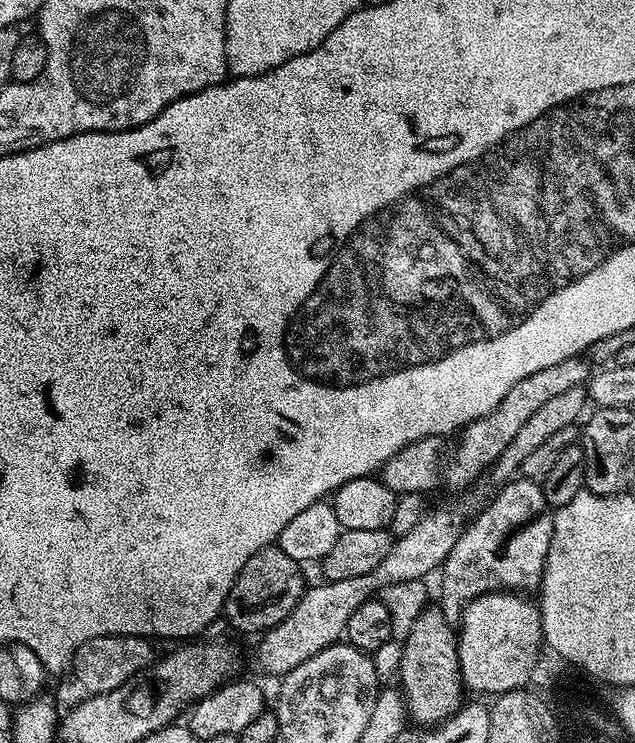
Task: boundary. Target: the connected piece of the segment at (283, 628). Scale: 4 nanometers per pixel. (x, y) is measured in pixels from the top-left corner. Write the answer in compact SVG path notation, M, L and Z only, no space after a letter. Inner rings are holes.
M468 496L465 500L448 500L438 508L425 511L421 520L413 529L397 535L393 539L390 554L382 558L382 562L370 574L362 574L358 578L342 578L341 580L330 580L319 582L305 591L304 597L296 603L294 610L276 628L270 628L259 637L260 645L256 648L256 664L264 672L269 672L275 678L283 678L287 672L294 670L294 666L302 666L314 654L318 654L323 648L329 648L331 644L337 643L345 635L350 614L362 606L362 602L373 599L377 594L383 593L394 582L414 582L424 580L428 575L435 573L443 565L445 558L454 550L454 542L458 542L460 535L464 533L470 517L473 515L476 500Z

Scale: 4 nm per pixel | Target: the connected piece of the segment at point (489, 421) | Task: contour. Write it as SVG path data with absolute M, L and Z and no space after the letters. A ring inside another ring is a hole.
M583 355L571 356L554 366L546 366L546 370L538 370L530 374L530 378L522 378L502 398L502 402L494 409L490 410L488 416L478 418L474 422L464 425L459 433L460 441L456 444L456 453L451 456L446 464L446 484L452 488L464 488L475 485L480 477L488 471L488 467L496 461L506 450L506 446L514 439L514 434L527 420L541 408L549 398L554 398L565 390L572 390L587 385L590 375L590 364Z

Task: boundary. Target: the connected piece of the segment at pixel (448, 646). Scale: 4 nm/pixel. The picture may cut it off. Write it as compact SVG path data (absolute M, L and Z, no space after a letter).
M429 606L422 610L418 622L414 622L414 627L410 629L410 634L402 645L404 653L398 684L402 689L404 707L407 708L409 717L420 723L417 725L439 726L462 707L460 695L465 695L466 692L460 678L457 629L439 606Z

